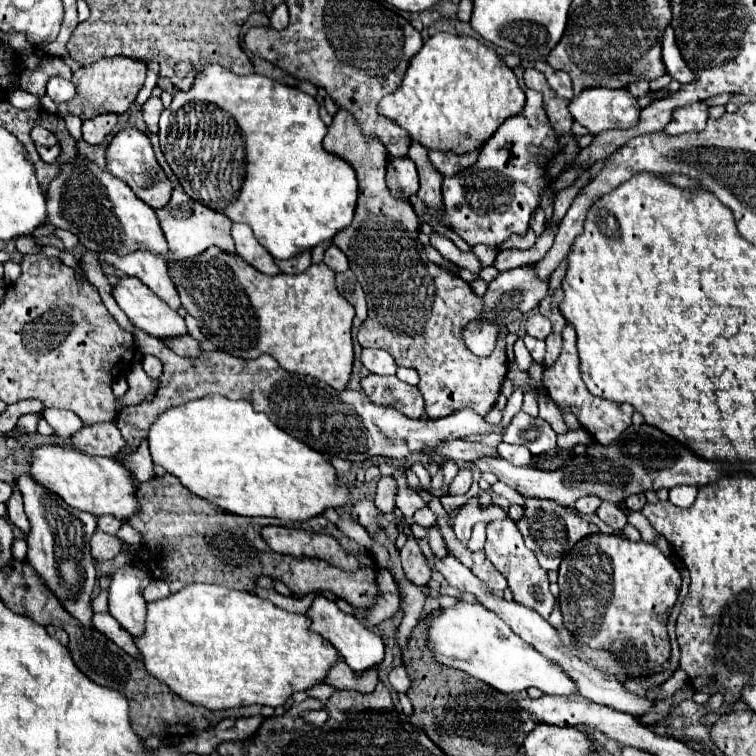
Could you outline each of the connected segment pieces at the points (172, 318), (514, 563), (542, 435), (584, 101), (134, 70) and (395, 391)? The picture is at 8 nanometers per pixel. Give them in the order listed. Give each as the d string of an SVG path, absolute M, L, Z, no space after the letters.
M121 276L117 280L117 284L113 286L113 298L119 304L119 308L129 316L129 320L133 324L137 324L137 328L143 328L149 336L155 338L173 338L173 336L183 336L187 334L187 326L185 320L173 312L153 290L149 290L139 278L129 278L129 276Z
M509 518L505 520L495 520L487 524L487 542L485 542L485 554L487 558L493 562L493 566L497 570L503 572L503 576L509 582L509 588L513 592L513 600L517 604L523 604L531 610L535 610L537 614L541 614L545 620L549 618L549 614L555 608L555 596L549 592L549 578L547 572L539 566L535 554L523 544L521 532L517 528L517 524Z
M519 412L509 422L509 428L503 432L503 442L507 444L523 444L531 450L531 454L539 456L547 450L555 448L557 434L549 424L545 424L541 418L533 418L525 412Z
M591 88L575 96L569 110L575 122L585 126L595 136L603 130L635 126L641 106L627 90Z
M105 58L105 60L97 60L91 66L81 66L79 70L73 72L73 84L77 88L77 94L73 96L73 100L67 102L67 112L79 116L81 120L87 118L95 118L99 114L125 114L129 110L129 106L135 102L137 92L143 88L145 84L145 74L147 74L147 64L141 60L133 60L133 58Z
M369 374L361 378L361 390L367 394L373 404L383 404L399 410L407 418L421 418L423 400L421 392L415 386L401 382L397 376L377 376Z

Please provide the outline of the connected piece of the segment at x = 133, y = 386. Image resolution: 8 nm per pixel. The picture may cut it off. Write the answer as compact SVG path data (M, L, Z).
M135 364L129 374L127 374L127 382L129 382L129 390L125 392L125 396L119 398L119 406L135 406L135 404L141 404L145 400L147 394L155 392L157 386L159 386L159 380L151 380L141 364Z

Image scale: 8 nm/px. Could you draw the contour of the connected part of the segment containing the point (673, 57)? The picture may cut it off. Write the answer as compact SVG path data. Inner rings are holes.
M667 28L665 30L665 38L663 38L663 62L667 66L667 74L675 80L679 80L681 84L689 84L695 80L693 76L693 70L687 68L679 48L677 48L677 42L675 42L675 32L673 28Z

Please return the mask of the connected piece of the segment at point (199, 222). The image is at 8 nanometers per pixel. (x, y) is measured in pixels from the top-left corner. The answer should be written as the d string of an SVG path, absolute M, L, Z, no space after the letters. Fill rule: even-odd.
M175 184L175 188L173 188L169 204L155 210L155 214L161 222L161 228L167 238L167 244L173 252L173 258L177 258L177 260L187 258L187 256L197 256L199 252L207 250L209 246L219 246L225 252L235 252L235 244L229 234L233 222L225 214L215 212L215 210L203 206L201 202L195 202L193 198L189 198L179 184Z

